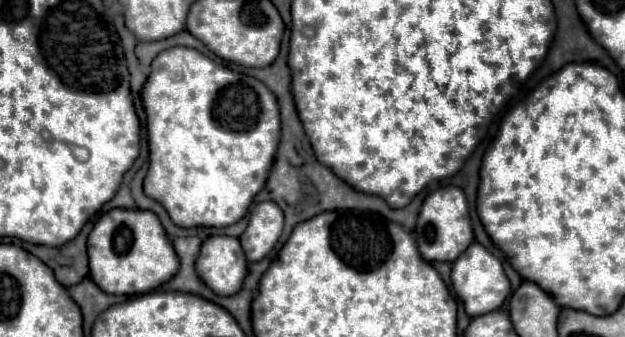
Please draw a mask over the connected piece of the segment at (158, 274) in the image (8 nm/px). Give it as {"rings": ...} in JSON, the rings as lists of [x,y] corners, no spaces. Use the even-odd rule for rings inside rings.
{"rings":[[[111,209],[99,217],[87,235],[87,255],[89,277],[99,289],[113,295],[149,293],[169,281],[179,267],[179,259],[159,217],[153,211],[141,209]]]}

